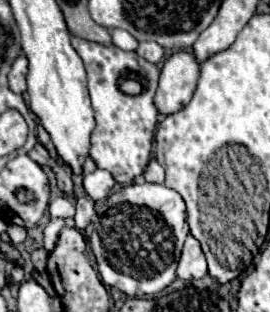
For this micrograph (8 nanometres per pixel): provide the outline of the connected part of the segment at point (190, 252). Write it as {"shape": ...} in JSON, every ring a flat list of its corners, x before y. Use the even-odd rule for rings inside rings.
{"shape":[[187,235,183,253,179,259,179,267,177,267,177,277,179,279,201,279,205,273,207,273,207,261,201,251,201,245,193,235]]}

